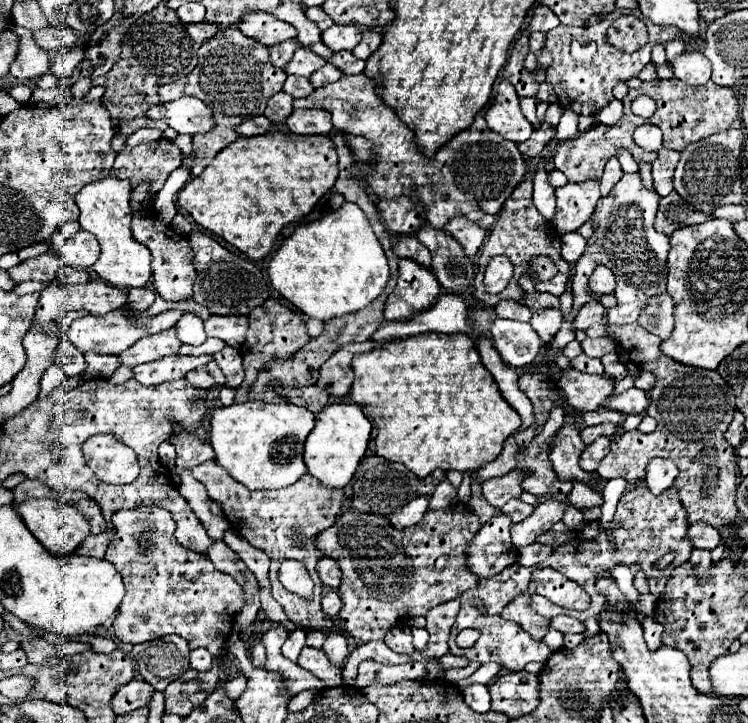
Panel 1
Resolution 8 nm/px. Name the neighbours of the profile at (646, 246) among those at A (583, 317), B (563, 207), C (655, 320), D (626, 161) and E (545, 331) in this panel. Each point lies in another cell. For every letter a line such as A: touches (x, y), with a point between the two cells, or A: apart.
A: touches (579, 310)
B: touches (595, 207)
C: touches (647, 302)
D: touches (631, 173)
E: touches (558, 331)

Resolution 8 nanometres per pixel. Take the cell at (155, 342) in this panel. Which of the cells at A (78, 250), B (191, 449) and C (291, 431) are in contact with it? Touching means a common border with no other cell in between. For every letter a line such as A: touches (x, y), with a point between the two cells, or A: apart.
A: apart
B: apart
C: apart

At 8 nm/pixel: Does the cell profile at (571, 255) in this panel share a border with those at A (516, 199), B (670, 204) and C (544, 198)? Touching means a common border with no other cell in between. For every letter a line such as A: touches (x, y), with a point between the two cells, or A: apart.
A: touches (560, 251)
B: apart
C: apart

